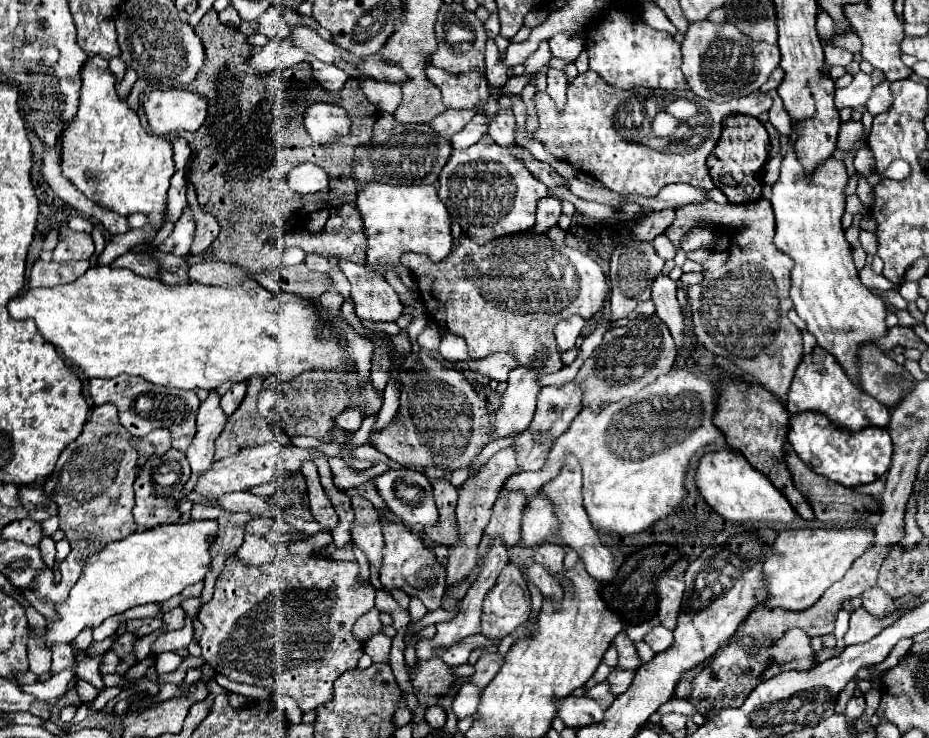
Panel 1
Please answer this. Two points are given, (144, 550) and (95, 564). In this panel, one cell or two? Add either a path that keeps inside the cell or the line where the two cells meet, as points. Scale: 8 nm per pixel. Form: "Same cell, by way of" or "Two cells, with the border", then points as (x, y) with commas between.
Same cell, by way of (137, 566)

